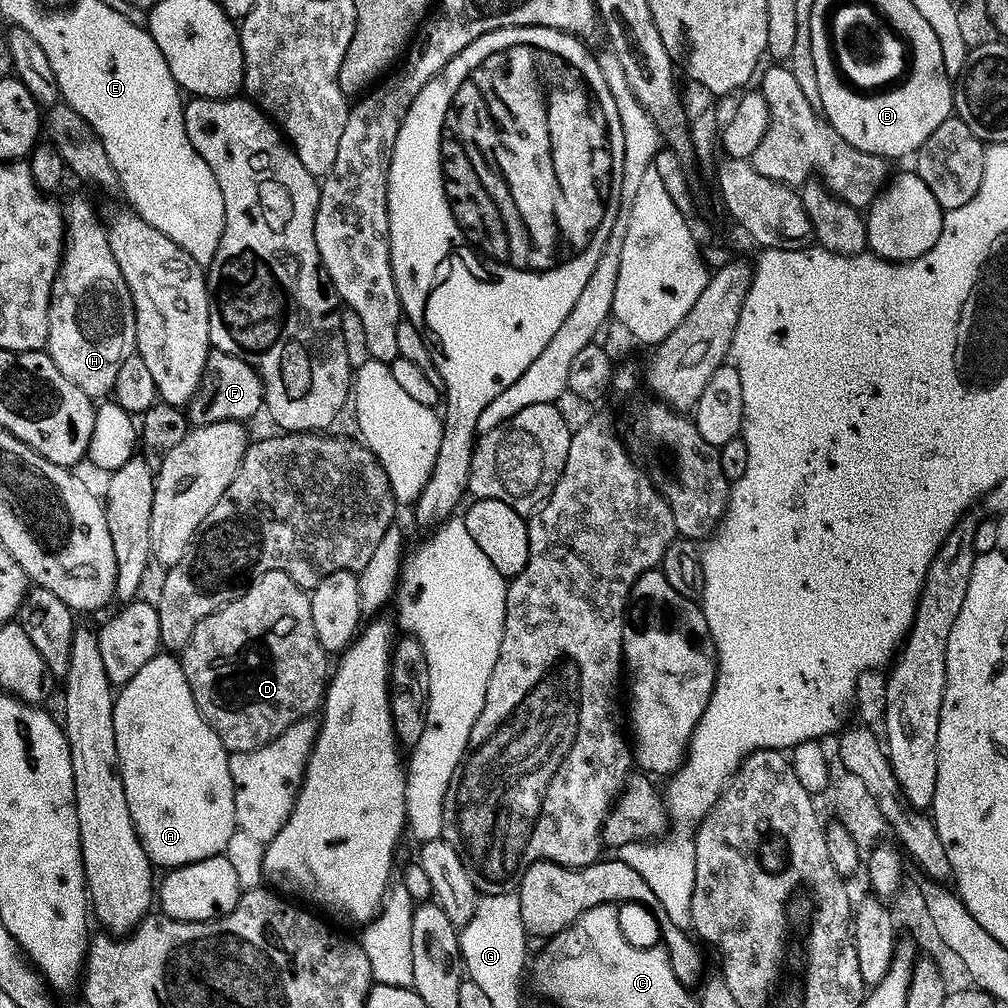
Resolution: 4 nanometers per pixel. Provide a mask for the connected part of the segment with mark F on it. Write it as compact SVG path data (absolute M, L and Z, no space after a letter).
M209 352L200 389L186 408L187 419L196 426L227 420L248 422L256 411L263 408L264 381L261 380L260 373L244 357L236 356L233 352Z

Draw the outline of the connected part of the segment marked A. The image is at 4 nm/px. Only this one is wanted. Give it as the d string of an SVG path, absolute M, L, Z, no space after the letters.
M158 654L138 670L128 680L123 681L124 688L115 693L112 713L114 714L114 742L118 750L118 767L122 786L126 790L126 806L130 806L130 818L134 818L134 826L142 846L146 850L148 859L153 865L164 867L164 870L180 868L183 864L193 864L199 860L205 860L211 856L219 856L225 851L230 836L237 830L236 826L236 807L234 806L234 782L230 778L230 766L228 765L229 751L218 738L216 731L211 728L204 716L198 710L198 706L192 697L192 684L186 671L185 665L175 660L175 655Z

